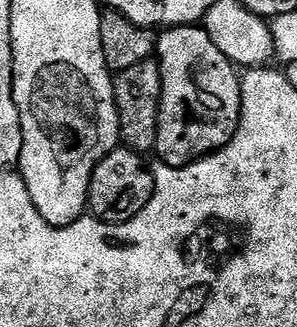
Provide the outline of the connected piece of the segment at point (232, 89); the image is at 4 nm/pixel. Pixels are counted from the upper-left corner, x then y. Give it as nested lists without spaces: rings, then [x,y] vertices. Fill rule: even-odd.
[[[177,25],[173,29],[163,29],[157,37],[157,64],[163,80],[159,100],[159,134],[154,148],[154,152],[159,153],[158,160],[164,165],[180,169],[229,144],[239,126],[239,114],[243,112],[243,86],[236,66],[225,55],[221,55],[206,28]]]

